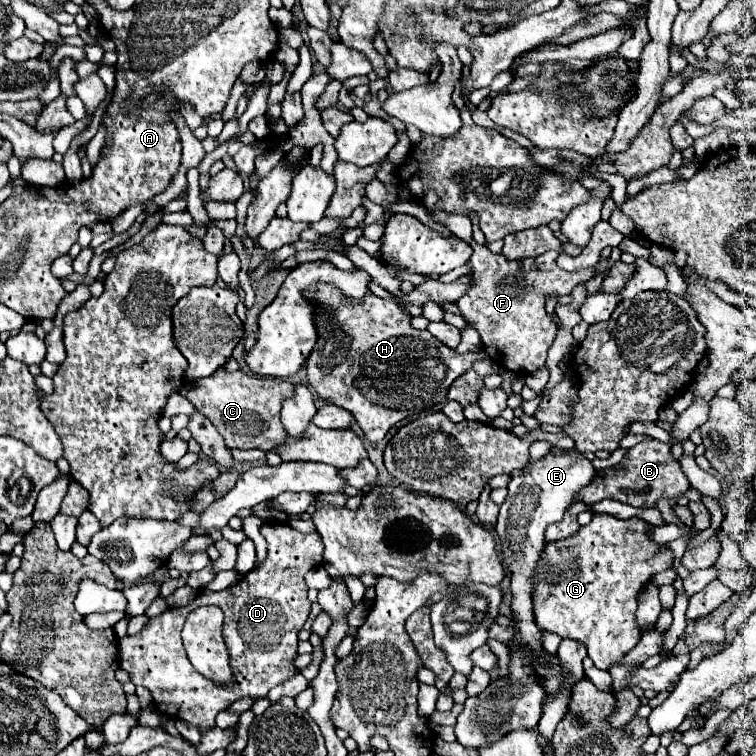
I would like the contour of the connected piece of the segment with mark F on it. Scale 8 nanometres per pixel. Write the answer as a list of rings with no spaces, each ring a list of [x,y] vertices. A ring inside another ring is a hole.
[[[476,241],[470,245],[474,249],[470,257],[474,287],[458,301],[458,307],[480,333],[484,351],[490,353],[494,363],[504,361],[504,369],[528,375],[546,363],[546,353],[556,339],[556,323],[544,309],[546,295],[568,295],[578,283],[590,281],[596,275],[596,267],[570,273],[556,267],[558,251],[512,261],[504,255],[494,255],[486,245]]]

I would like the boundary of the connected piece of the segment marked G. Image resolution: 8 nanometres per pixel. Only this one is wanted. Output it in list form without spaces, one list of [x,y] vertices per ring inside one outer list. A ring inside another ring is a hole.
[[[594,513],[592,515],[592,521],[584,527],[580,527],[574,535],[566,537],[566,539],[560,539],[560,541],[554,541],[554,543],[546,543],[544,549],[542,549],[542,555],[540,555],[540,561],[538,561],[538,567],[536,567],[536,575],[532,577],[532,611],[534,611],[534,621],[540,629],[544,631],[552,631],[552,633],[558,633],[560,637],[570,637],[570,639],[576,639],[580,643],[584,643],[588,647],[588,657],[594,661],[594,665],[598,669],[610,669],[610,663],[618,663],[618,659],[622,659],[622,655],[626,655],[626,651],[630,651],[638,639],[642,637],[638,625],[636,625],[636,607],[638,607],[638,593],[640,589],[660,571],[672,567],[674,563],[674,551],[668,547],[668,543],[660,545],[656,543],[652,537],[650,537],[650,527],[652,523],[640,519],[640,517],[630,517],[630,519],[620,519],[620,517],[614,517],[614,515],[606,515],[606,513]]]

